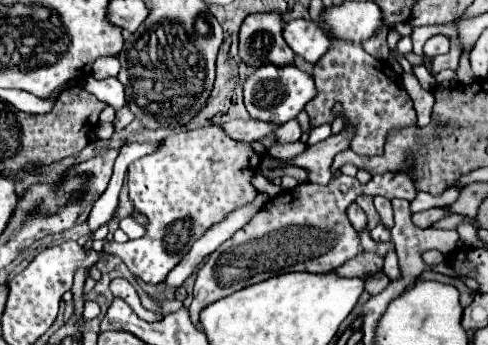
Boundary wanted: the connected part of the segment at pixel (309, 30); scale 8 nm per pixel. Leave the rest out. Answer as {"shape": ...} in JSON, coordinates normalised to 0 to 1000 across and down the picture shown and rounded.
{"shape":[[[602,55],[582,72],[582,119],[619,171],[648,183],[676,136],[676,113],[639,55]]]}

